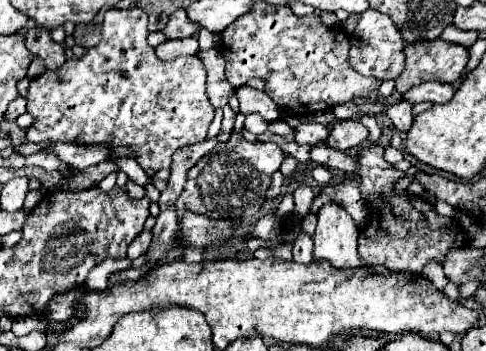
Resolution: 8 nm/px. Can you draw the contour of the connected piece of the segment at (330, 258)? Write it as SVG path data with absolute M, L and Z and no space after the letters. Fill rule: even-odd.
M330 202L320 208L314 234L314 260L326 260L334 268L362 268L364 262L358 256L356 240L358 228L342 206Z

